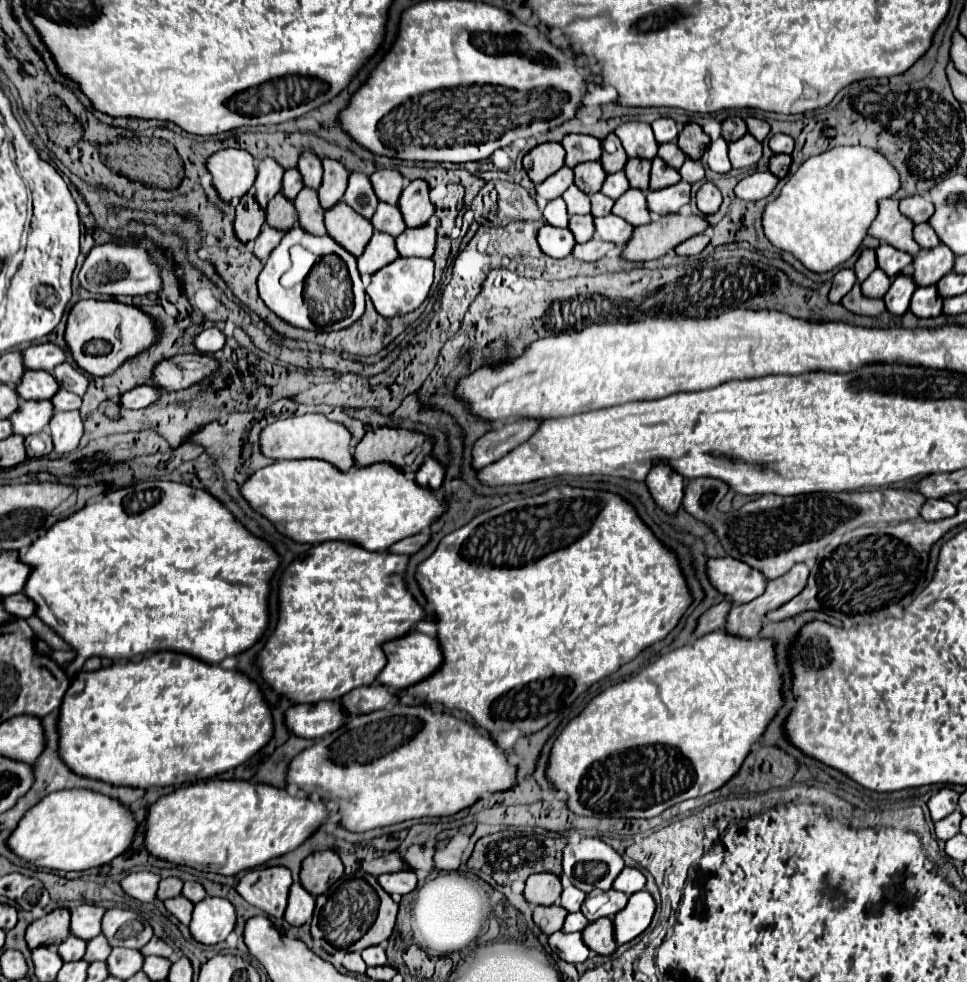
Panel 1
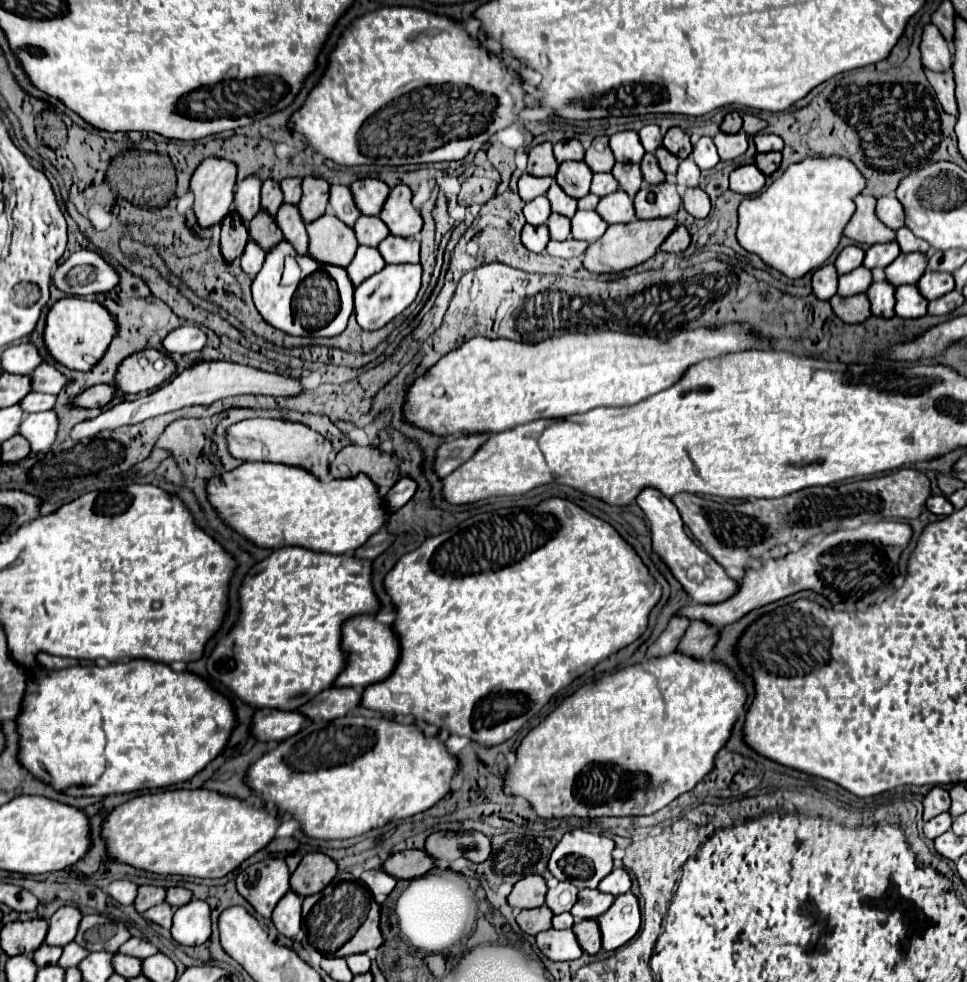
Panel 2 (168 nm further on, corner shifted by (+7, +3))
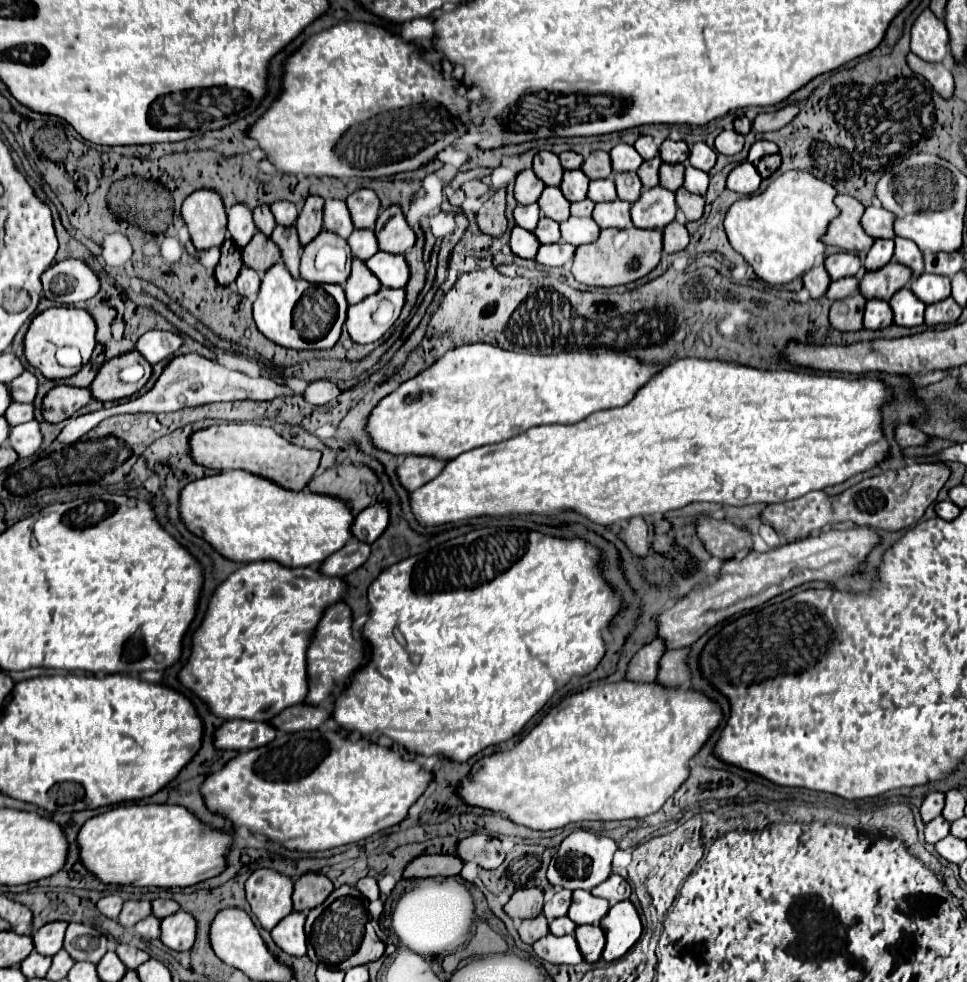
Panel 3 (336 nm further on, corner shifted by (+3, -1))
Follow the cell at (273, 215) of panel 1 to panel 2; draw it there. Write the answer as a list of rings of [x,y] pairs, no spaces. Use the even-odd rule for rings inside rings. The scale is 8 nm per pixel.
[[[259,212],[247,226],[247,232],[249,232],[249,238],[259,244],[265,252],[269,252],[273,246],[277,246],[283,236],[281,236],[281,230],[277,228],[275,220],[269,218],[267,212]]]

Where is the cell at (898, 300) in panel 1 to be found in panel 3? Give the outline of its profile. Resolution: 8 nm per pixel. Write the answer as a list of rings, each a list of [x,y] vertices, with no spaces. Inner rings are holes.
[[[869,300],[865,306],[863,324],[869,330],[881,330],[893,324],[893,312],[889,308],[889,302],[887,300]]]

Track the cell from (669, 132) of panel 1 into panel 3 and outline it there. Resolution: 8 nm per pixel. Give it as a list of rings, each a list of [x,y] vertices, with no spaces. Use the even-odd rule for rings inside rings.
[[[641,136],[637,142],[635,142],[635,150],[643,156],[643,160],[651,160],[657,156],[659,148],[653,144],[653,138],[651,136]]]

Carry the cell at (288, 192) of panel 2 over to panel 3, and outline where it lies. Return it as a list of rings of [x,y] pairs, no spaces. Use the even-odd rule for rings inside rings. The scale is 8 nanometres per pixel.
[[[289,200],[273,202],[271,204],[271,212],[273,212],[277,224],[283,224],[283,226],[291,226],[297,220],[297,216],[299,216],[297,206],[293,202],[289,202]]]

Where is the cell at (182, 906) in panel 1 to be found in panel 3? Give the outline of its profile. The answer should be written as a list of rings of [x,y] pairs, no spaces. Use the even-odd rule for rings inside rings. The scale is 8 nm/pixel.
[[[153,914],[135,924],[135,934],[137,936],[159,938],[159,930],[161,930],[161,920],[157,920],[157,916],[153,916]]]

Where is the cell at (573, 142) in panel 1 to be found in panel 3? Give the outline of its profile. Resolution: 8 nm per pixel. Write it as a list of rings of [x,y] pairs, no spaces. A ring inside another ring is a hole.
[[[561,152],[559,158],[561,158],[561,164],[565,170],[575,170],[575,168],[581,168],[581,164],[583,164],[583,156],[577,152]]]

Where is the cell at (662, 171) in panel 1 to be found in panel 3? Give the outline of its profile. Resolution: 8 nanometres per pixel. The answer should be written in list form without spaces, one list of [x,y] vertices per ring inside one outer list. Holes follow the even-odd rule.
[[[655,156],[653,160],[645,160],[645,162],[639,166],[637,174],[639,174],[639,178],[641,178],[643,190],[655,188],[655,186],[659,184],[659,166],[661,166],[661,158],[659,158],[659,156]]]

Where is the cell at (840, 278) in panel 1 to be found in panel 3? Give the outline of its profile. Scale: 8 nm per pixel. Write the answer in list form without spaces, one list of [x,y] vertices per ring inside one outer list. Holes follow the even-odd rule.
[[[823,264],[813,266],[813,268],[803,276],[803,286],[809,290],[811,298],[815,298],[815,300],[825,296],[829,284],[831,284],[831,278],[829,278],[829,274],[825,272],[825,266],[823,266]]]

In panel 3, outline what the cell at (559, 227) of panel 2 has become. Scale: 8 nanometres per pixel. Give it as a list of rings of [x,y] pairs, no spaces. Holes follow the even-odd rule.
[[[545,216],[539,220],[539,224],[537,224],[537,228],[535,228],[533,232],[535,232],[535,236],[537,236],[537,240],[539,240],[541,244],[555,244],[555,242],[561,240],[559,222],[549,220],[549,218],[545,218]]]

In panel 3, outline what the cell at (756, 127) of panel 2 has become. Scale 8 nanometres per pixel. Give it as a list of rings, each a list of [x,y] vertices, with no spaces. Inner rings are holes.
[[[789,106],[783,108],[779,112],[767,112],[767,114],[759,114],[753,120],[753,130],[755,132],[773,132],[777,128],[783,128],[785,124],[789,124],[793,120],[793,116],[799,112],[799,106]]]

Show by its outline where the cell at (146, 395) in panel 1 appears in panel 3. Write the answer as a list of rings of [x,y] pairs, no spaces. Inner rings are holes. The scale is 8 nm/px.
[[[57,386],[43,400],[43,416],[47,422],[63,422],[87,406],[91,398],[89,388]]]

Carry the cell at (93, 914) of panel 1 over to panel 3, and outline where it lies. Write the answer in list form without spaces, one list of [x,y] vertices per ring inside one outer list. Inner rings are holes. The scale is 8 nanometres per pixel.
[[[49,922],[43,928],[39,928],[33,934],[33,944],[35,944],[35,952],[45,954],[45,956],[55,956],[61,948],[63,948],[63,938],[65,938],[65,928],[67,922]]]

